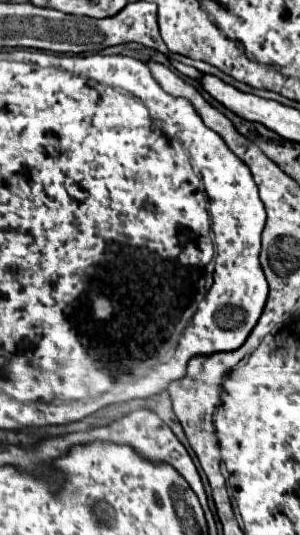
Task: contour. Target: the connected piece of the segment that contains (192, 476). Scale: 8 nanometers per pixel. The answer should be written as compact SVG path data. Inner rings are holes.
M134 410L134 412L130 412L130 414L126 414L126 416L118 418L118 420L114 420L112 422L112 440L114 442L128 442L130 446L134 446L146 458L170 462L176 470L180 470L180 474L184 474L184 478L188 480L188 484L192 486L192 490L198 494L204 512L212 514L212 510L208 508L208 498L206 498L200 474L198 474L198 470L196 470L196 466L194 466L188 450L180 444L180 440L174 436L174 432L162 422L162 418L156 412L152 412L152 410Z

